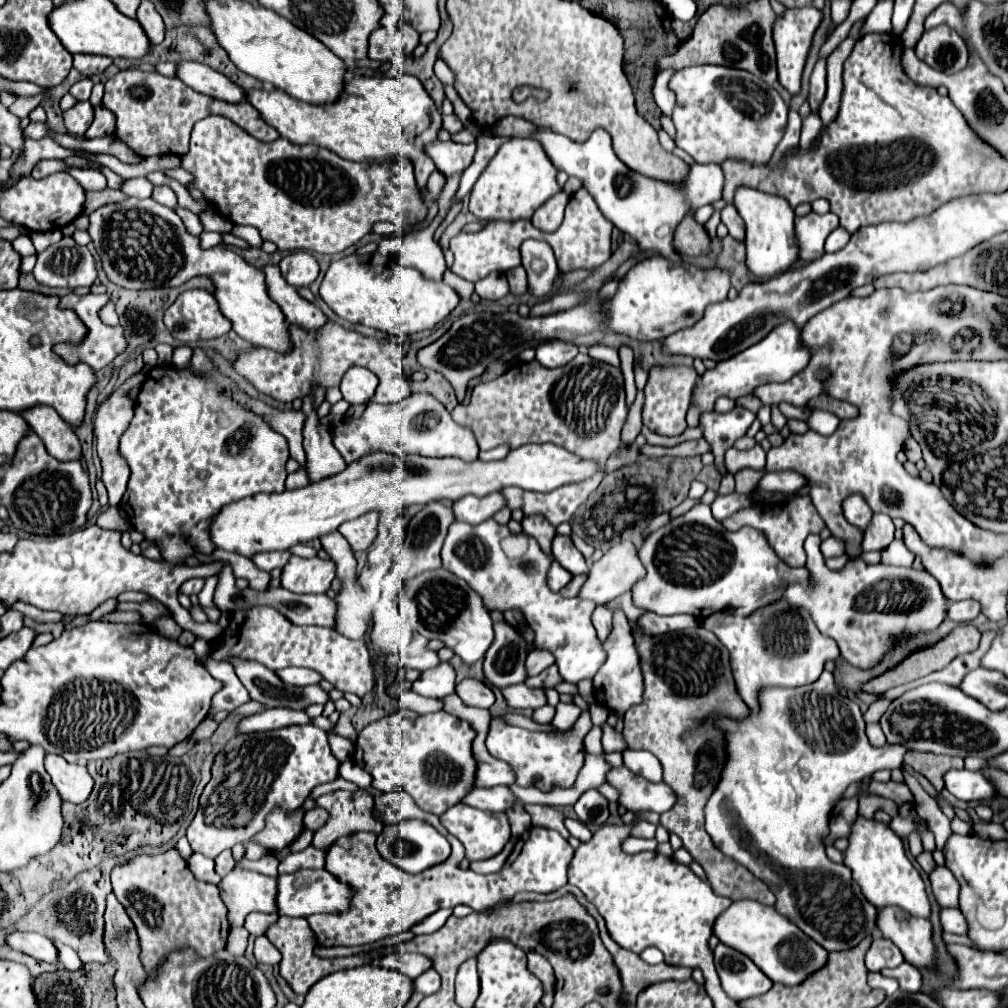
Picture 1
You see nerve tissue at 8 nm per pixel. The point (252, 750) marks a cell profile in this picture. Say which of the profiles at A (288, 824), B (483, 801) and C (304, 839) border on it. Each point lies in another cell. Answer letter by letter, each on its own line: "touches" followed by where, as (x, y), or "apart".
A: touches (269, 814)
B: apart
C: apart

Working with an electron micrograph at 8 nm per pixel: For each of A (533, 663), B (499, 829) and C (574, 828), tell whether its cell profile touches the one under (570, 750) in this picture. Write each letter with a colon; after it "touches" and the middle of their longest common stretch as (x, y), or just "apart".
A: apart
B: apart
C: apart

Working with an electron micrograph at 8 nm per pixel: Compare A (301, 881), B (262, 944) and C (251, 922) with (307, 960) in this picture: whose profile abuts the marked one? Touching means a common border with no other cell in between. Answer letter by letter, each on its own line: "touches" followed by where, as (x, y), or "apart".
A: touches (292, 917)
B: touches (275, 947)
C: touches (271, 925)

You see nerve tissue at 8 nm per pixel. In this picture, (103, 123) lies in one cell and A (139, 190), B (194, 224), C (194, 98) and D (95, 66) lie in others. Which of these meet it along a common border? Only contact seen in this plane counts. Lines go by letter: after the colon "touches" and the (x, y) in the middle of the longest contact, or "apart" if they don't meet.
A: apart
B: apart
C: touches (113, 115)
D: apart

